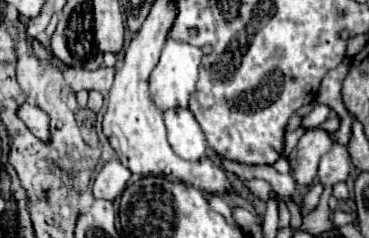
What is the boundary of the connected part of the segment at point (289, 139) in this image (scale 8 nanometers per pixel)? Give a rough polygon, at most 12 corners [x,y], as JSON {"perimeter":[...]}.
{"perimeter":[[298,128],[294,134],[286,134],[282,156],[288,156],[300,136],[308,128]]}

